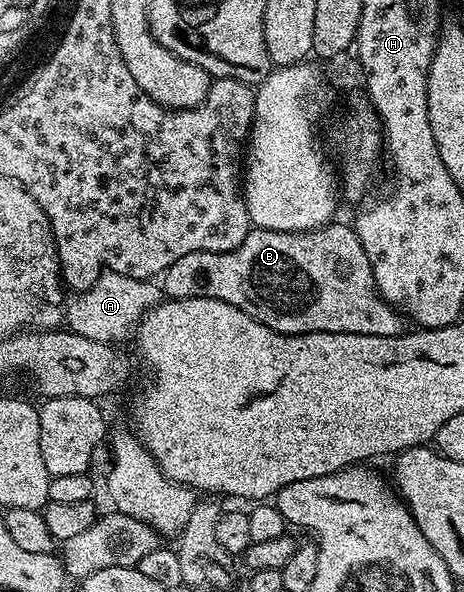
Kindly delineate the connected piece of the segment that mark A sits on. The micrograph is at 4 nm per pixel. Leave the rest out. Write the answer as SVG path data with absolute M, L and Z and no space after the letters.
M104 270L90 290L74 293L66 301L65 324L70 331L81 334L81 338L93 338L93 342L119 346L122 340L132 339L144 314L150 308L156 308L163 299L163 289L154 279L136 281Z

